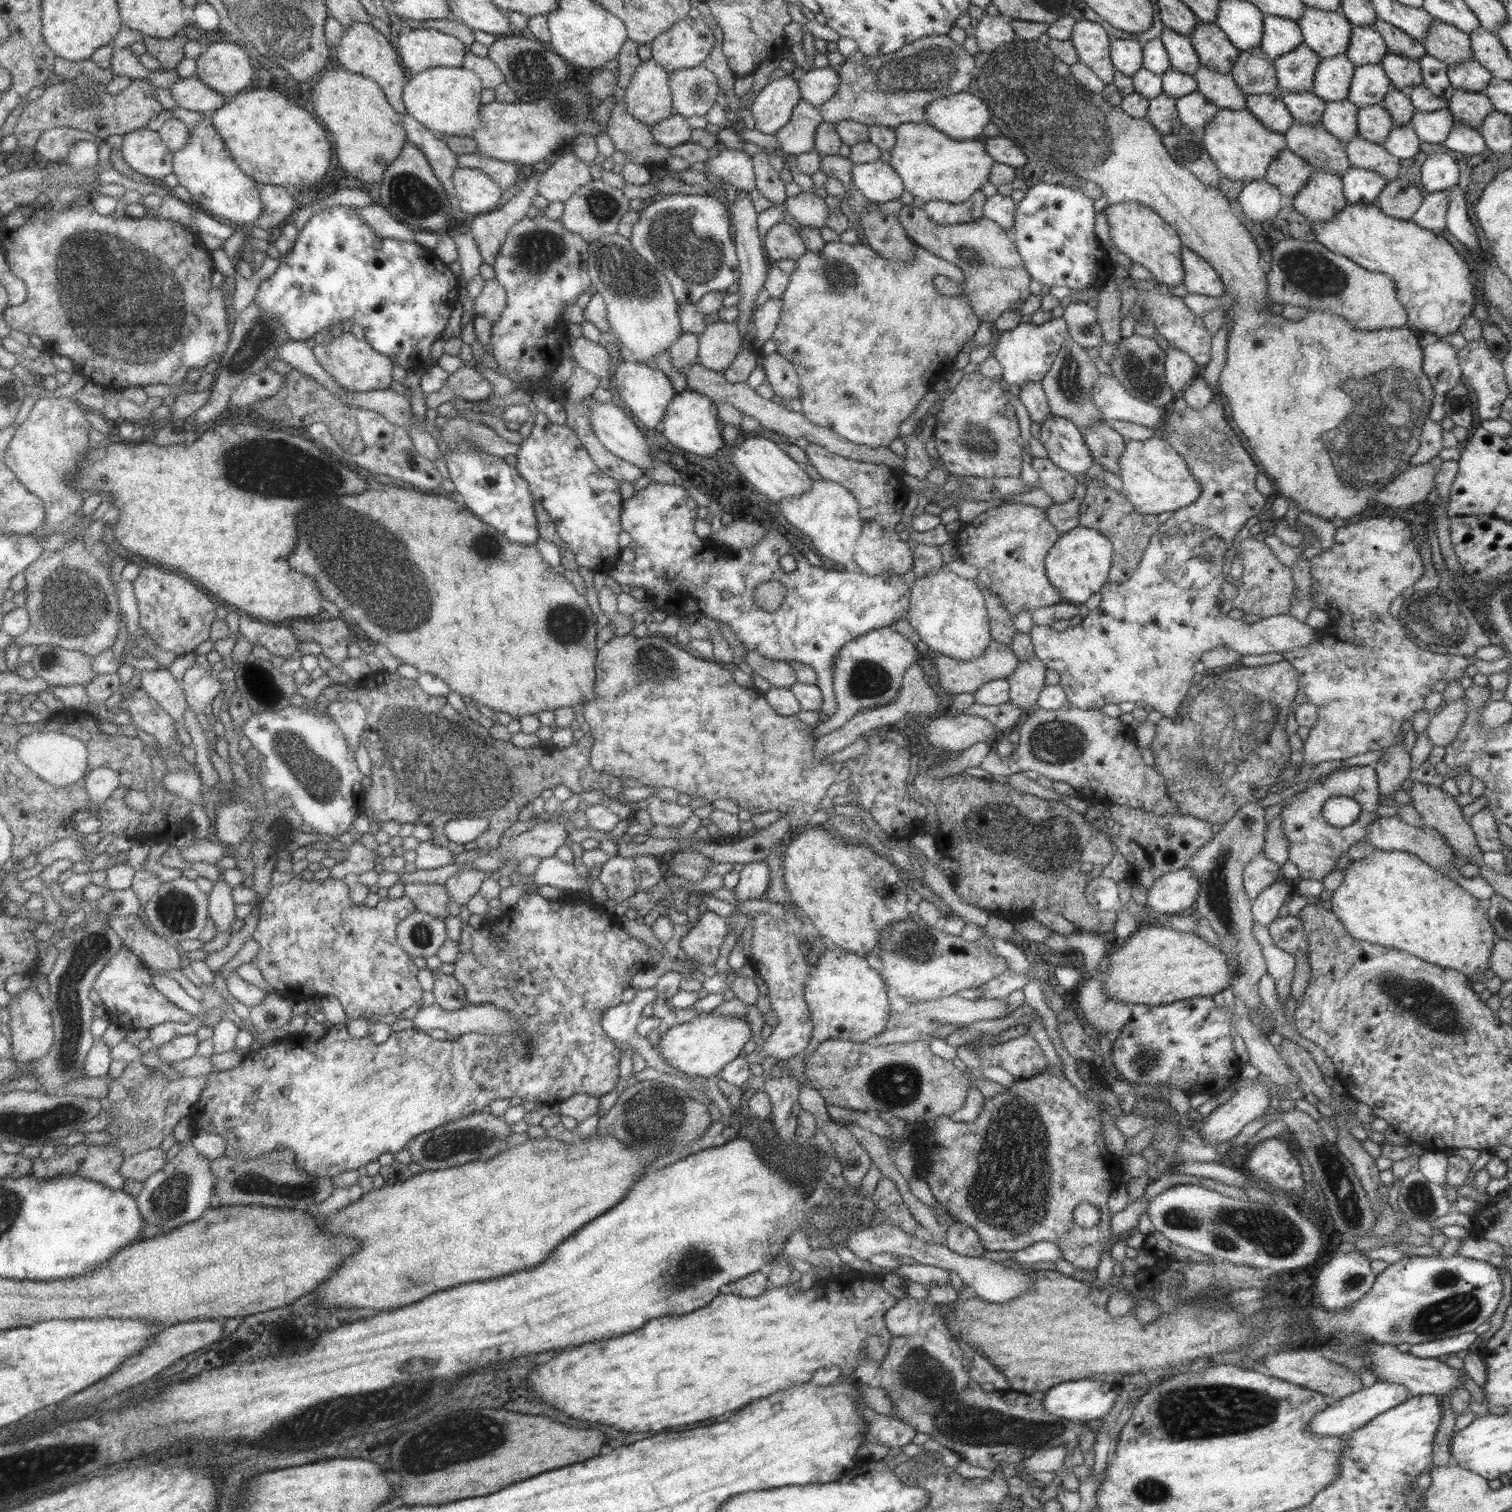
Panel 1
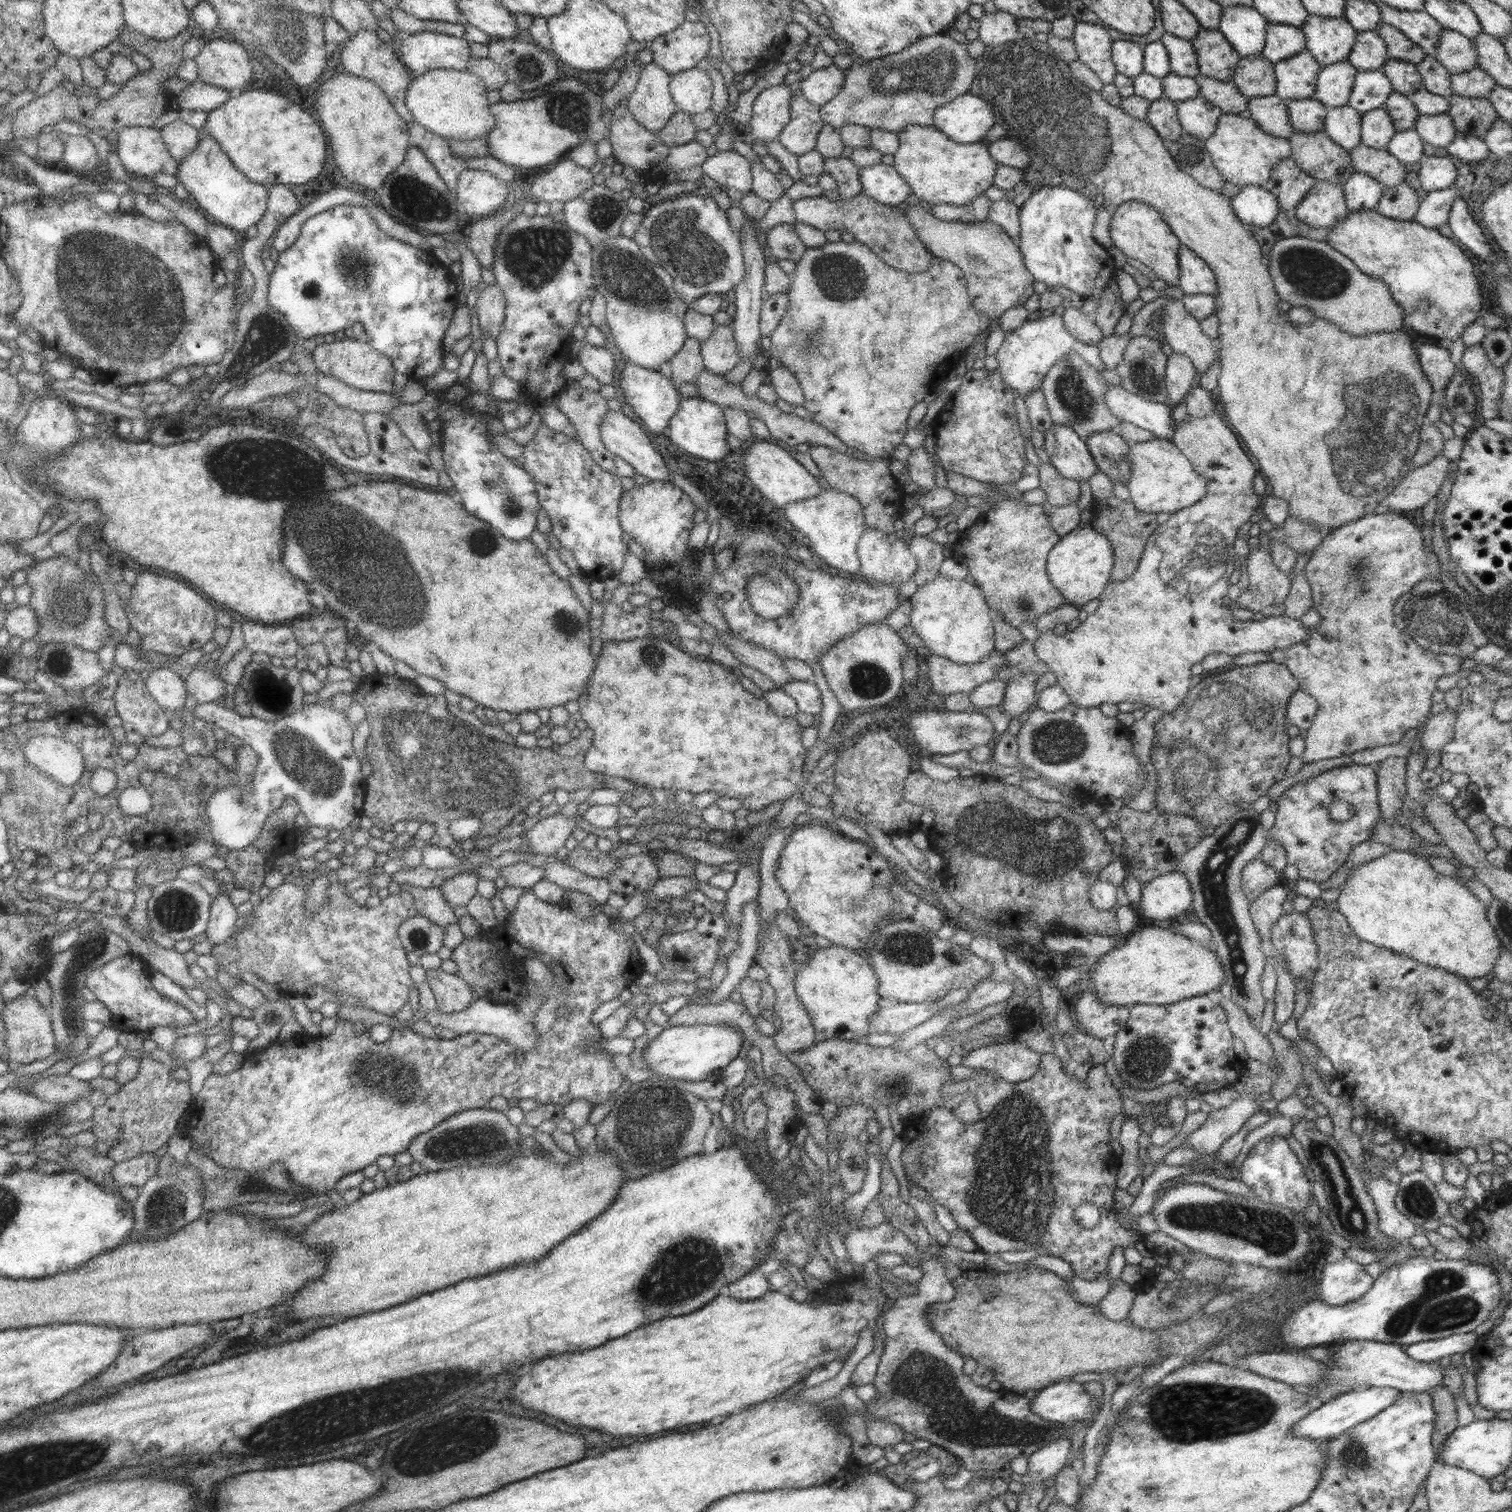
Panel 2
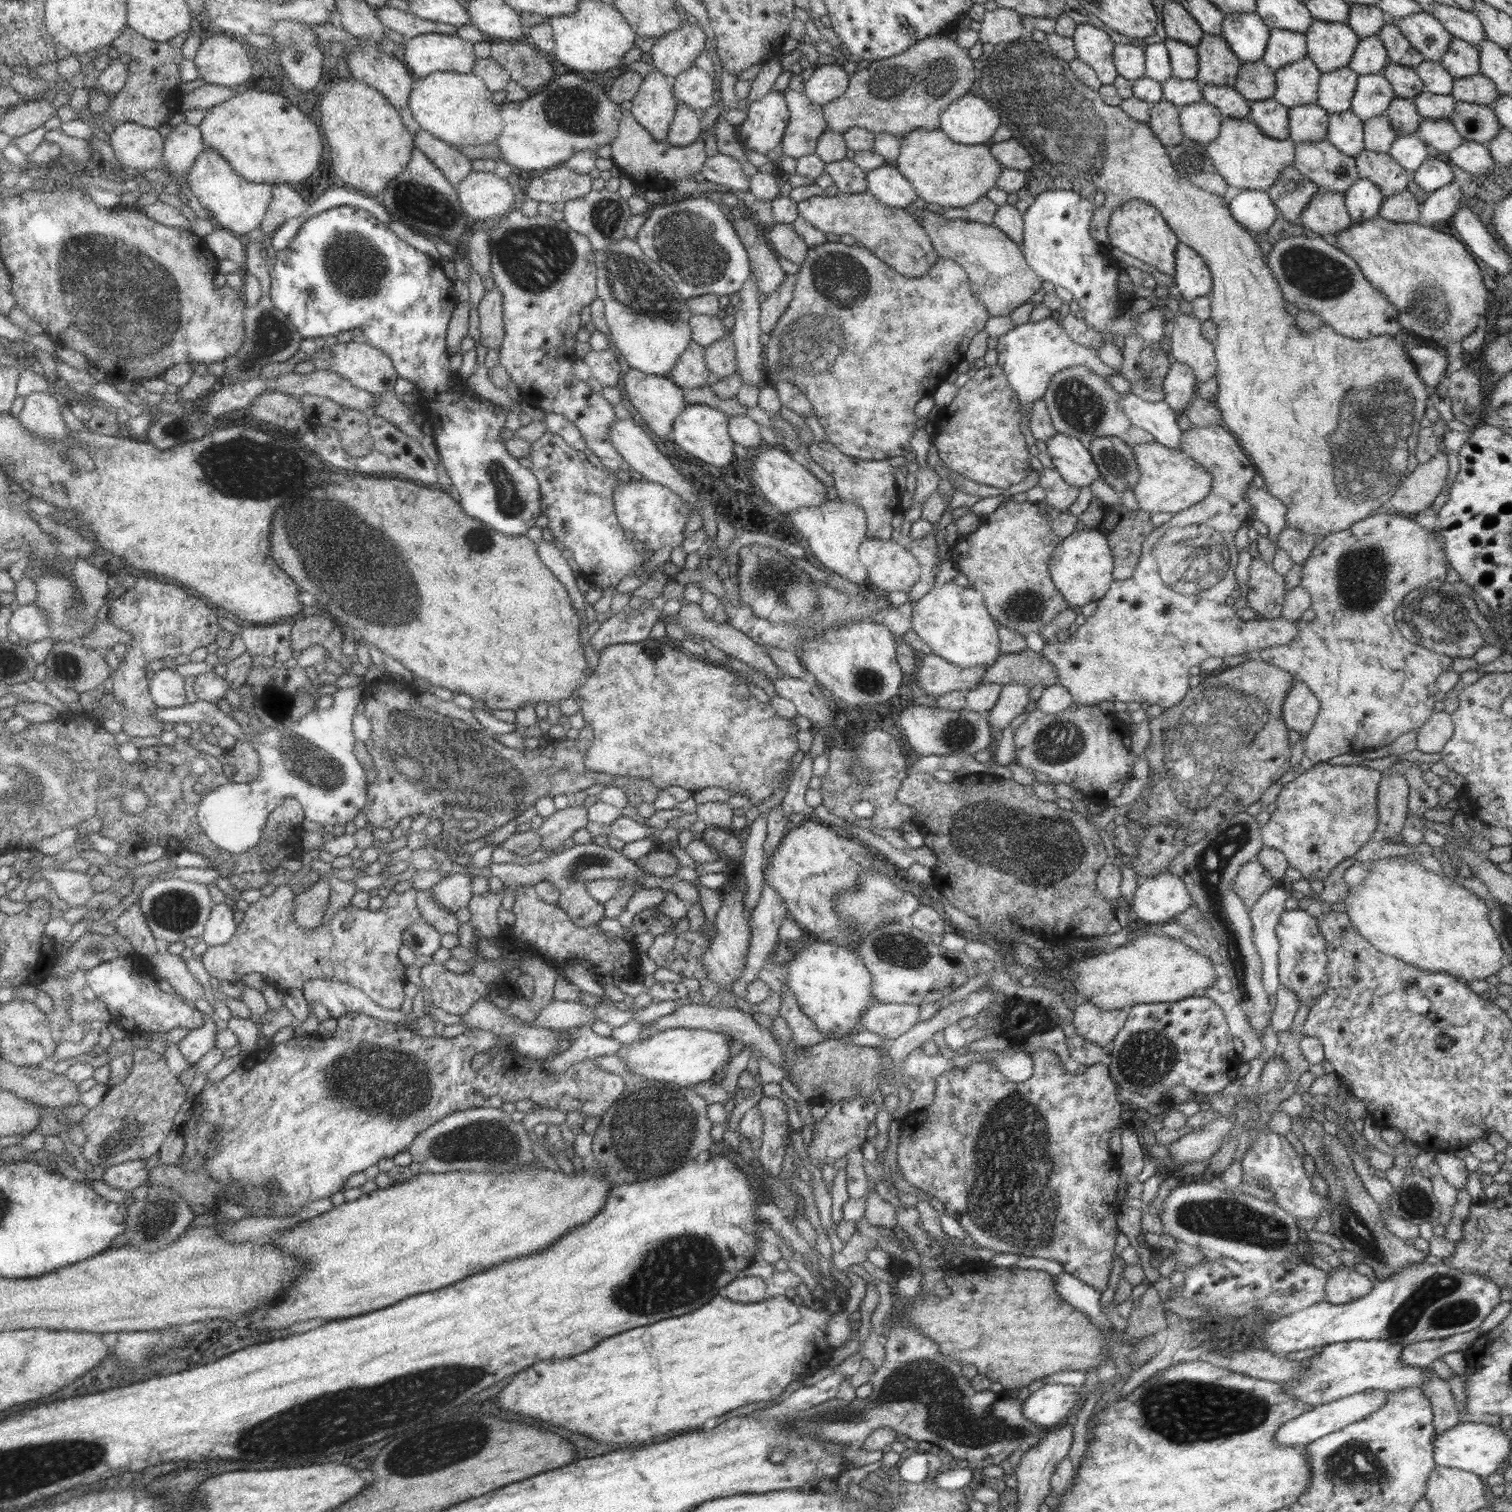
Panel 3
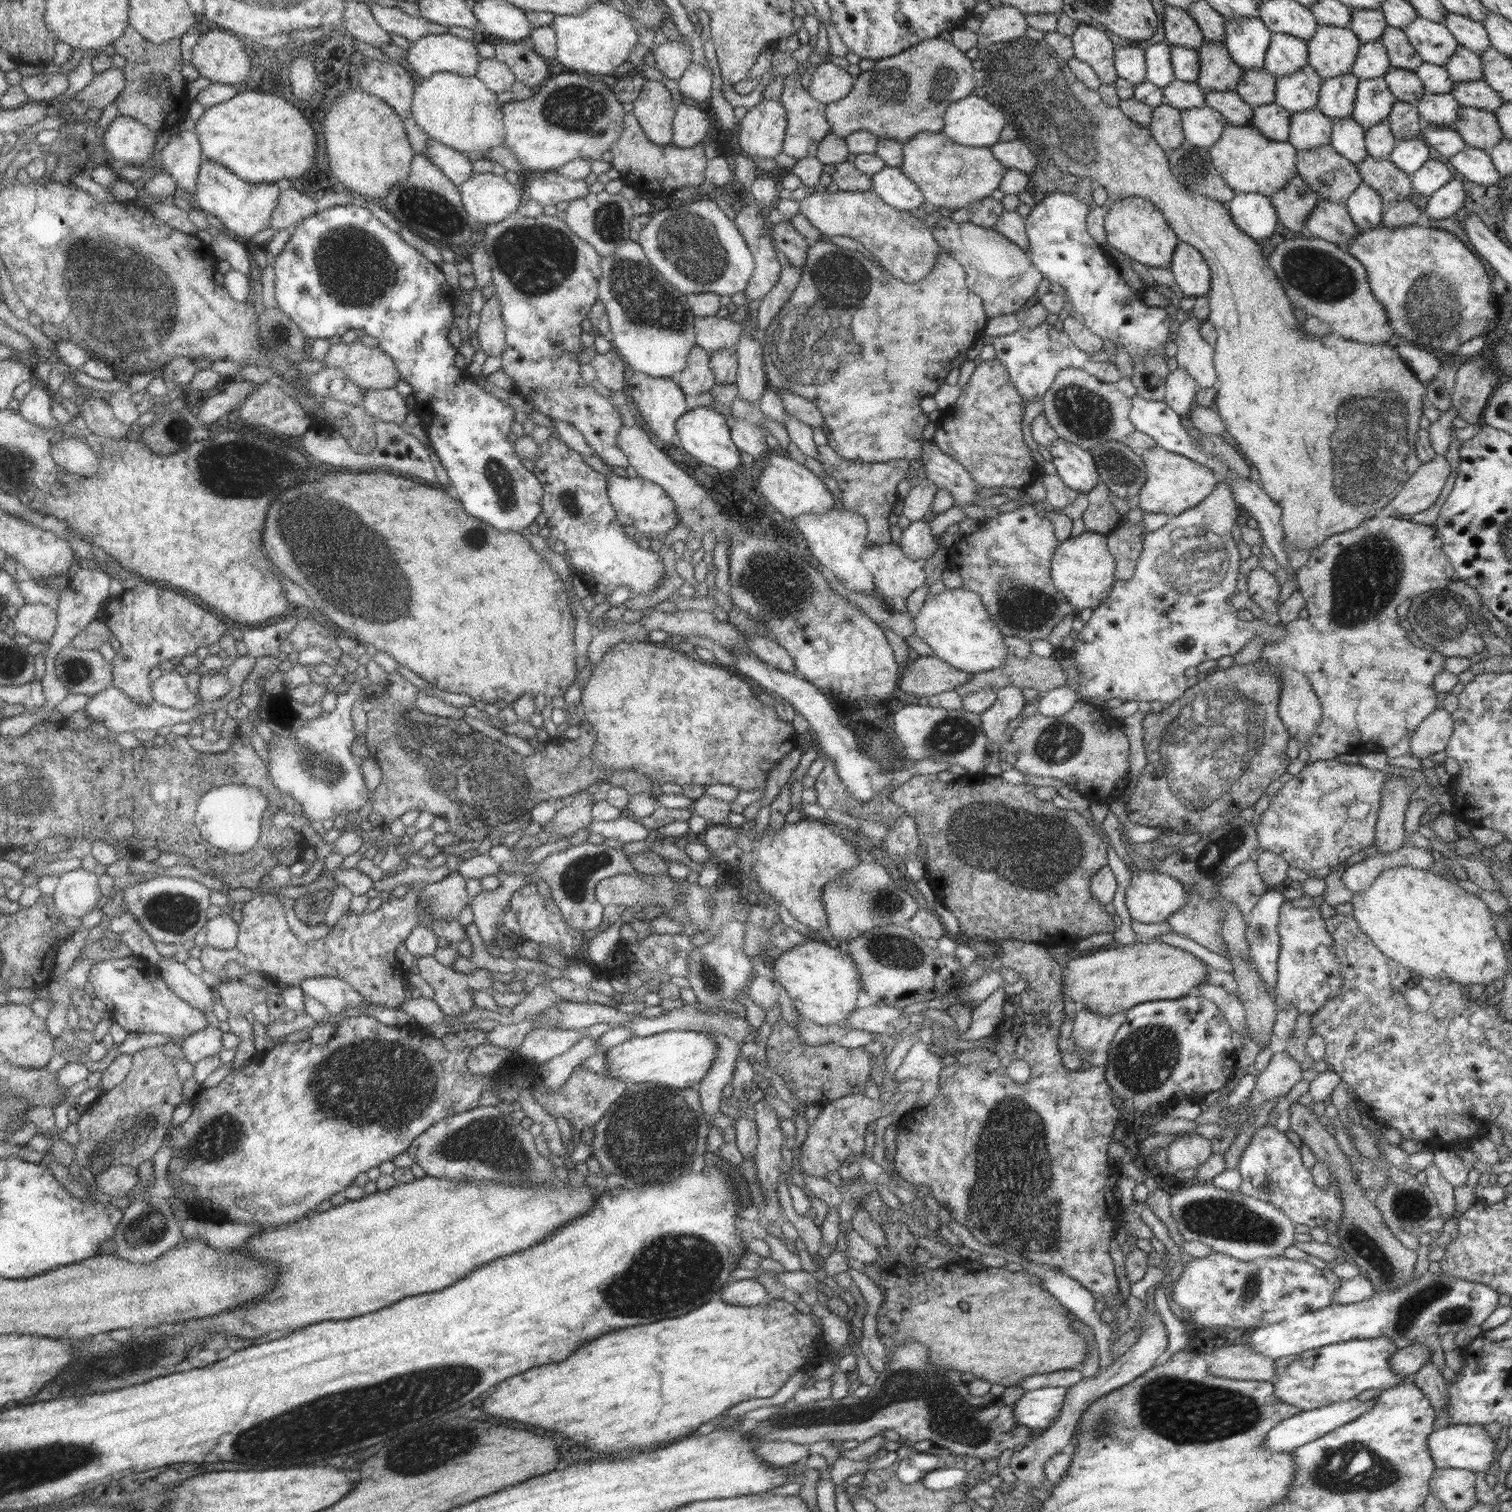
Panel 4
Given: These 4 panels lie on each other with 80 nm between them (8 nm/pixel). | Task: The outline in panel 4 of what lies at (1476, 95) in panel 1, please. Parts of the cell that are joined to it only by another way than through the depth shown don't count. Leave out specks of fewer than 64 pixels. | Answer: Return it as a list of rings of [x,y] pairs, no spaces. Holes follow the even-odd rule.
[[[1460,106],[1451,127],[1471,148],[1488,150],[1502,139],[1496,116],[1483,109]]]

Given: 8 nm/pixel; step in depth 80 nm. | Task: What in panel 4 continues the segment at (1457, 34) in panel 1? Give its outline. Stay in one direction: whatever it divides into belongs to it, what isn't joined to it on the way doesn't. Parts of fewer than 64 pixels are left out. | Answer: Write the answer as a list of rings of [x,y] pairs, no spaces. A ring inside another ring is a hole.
[[[1458,46],[1444,64],[1448,77],[1455,82],[1473,82],[1482,78],[1480,53]]]

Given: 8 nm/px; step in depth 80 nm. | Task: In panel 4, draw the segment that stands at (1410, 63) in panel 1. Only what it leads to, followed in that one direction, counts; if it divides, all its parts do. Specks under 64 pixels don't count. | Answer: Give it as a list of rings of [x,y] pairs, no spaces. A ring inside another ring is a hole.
[[[1390,67],[1382,77],[1396,101],[1415,103],[1425,91],[1422,82],[1411,70]]]

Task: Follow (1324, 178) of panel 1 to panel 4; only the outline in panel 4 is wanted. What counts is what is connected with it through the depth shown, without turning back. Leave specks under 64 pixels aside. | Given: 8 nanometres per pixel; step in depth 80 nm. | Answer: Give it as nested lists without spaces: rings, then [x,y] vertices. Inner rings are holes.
[[[1320,200],[1303,226],[1307,235],[1339,246],[1348,246],[1360,230],[1353,224],[1345,203]]]

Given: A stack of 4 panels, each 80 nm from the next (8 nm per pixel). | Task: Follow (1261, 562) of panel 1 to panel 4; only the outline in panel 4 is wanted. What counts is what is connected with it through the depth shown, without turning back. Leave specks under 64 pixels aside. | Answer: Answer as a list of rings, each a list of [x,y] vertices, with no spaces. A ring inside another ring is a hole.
[[[1259,565],[1246,576],[1247,594],[1262,610],[1262,619],[1269,624],[1277,624],[1280,618],[1277,612],[1277,594],[1280,587],[1273,575]]]

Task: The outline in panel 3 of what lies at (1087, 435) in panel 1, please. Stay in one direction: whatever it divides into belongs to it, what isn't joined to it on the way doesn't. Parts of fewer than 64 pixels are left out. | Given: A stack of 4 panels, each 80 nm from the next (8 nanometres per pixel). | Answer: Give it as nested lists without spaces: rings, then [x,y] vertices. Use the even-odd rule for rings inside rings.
[[[1102,436],[1089,443],[1088,451],[1098,468],[1100,478],[1117,494],[1133,491],[1140,470],[1134,450],[1117,436]]]

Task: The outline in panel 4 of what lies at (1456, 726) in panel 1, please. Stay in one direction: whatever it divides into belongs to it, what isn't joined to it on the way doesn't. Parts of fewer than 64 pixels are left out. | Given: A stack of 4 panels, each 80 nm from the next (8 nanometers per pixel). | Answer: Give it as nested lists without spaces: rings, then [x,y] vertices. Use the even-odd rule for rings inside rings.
[[[1435,709],[1430,715],[1427,715],[1413,731],[1409,737],[1409,754],[1417,760],[1429,758],[1429,754],[1435,754],[1440,750],[1444,750],[1448,743],[1450,734],[1453,730],[1453,721],[1451,720],[1450,713],[1445,709]]]

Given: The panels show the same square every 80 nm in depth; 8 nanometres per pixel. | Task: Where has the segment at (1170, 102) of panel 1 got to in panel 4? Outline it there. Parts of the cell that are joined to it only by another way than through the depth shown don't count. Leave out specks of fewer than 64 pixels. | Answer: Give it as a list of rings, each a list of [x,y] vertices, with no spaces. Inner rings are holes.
[[[1160,104],[1152,107],[1148,129],[1152,139],[1164,150],[1175,150],[1183,144],[1184,136],[1180,111]]]

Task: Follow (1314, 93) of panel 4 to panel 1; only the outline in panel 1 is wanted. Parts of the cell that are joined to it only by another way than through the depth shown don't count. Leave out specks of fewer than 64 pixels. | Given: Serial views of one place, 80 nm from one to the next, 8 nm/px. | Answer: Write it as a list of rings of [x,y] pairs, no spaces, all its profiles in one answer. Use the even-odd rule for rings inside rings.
[[[1305,43],[1299,44],[1291,52],[1284,52],[1273,59],[1276,90],[1281,92],[1309,91],[1314,72],[1320,58]]]

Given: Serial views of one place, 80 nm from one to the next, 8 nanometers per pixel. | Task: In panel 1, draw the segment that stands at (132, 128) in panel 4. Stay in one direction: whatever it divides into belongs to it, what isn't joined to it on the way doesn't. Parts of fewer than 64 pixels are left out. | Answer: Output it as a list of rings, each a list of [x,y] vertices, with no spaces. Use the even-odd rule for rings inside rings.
[[[145,127],[122,135],[121,159],[131,170],[149,179],[162,179],[171,174],[172,153],[157,131]]]

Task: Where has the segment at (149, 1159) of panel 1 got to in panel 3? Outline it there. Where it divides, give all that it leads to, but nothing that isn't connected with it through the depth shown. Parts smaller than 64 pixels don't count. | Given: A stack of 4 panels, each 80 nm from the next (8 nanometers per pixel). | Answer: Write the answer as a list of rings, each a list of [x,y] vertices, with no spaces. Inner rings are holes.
[[[129,1160],[126,1163],[106,1167],[102,1174],[102,1182],[117,1190],[130,1191],[145,1184],[149,1171],[145,1169],[145,1160]]]

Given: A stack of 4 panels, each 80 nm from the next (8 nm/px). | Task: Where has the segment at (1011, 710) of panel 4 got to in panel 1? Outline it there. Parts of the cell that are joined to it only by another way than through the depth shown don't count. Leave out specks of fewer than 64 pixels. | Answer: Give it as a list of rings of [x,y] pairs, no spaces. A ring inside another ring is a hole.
[[[1032,656],[1018,664],[1005,678],[1009,687],[1009,701],[1013,706],[1023,710],[1034,708],[1039,691],[1043,688],[1043,673],[1046,669],[1038,658]]]

